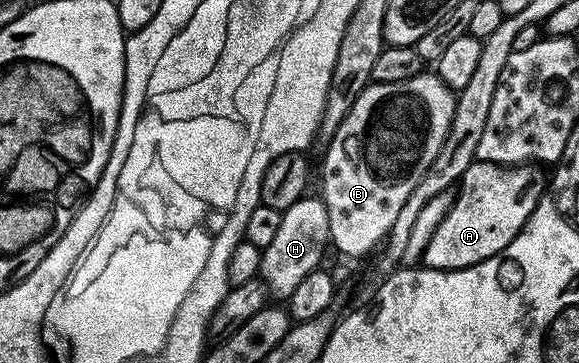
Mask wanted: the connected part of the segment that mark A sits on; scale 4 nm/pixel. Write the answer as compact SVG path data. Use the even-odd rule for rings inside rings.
M475 159L468 171L460 178L461 189L457 192L454 206L439 223L431 241L421 256L421 264L432 269L463 269L472 267L497 253L505 254L508 243L524 227L532 211L540 203L548 175L538 163L499 163L496 161L479 161Z

